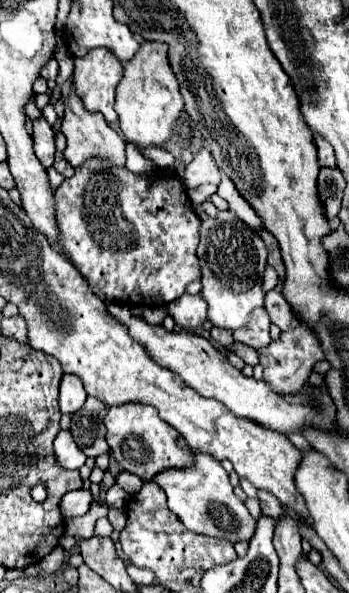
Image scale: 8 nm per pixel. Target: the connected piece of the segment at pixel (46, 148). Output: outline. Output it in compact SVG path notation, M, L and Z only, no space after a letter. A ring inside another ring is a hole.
M28 100L28 104L24 106L26 116L32 120L32 128L34 128L34 152L38 156L38 160L42 162L44 168L50 168L54 164L54 132L52 126L46 122L46 118L42 116L42 110L36 106L34 100Z

